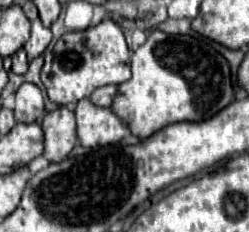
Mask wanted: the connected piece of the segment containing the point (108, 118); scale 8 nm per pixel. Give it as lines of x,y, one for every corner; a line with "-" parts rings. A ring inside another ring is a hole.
82,99
76,105
76,123
78,123
78,141
84,147
98,147
118,143
126,137
128,125
116,117
110,109
96,107
90,99

